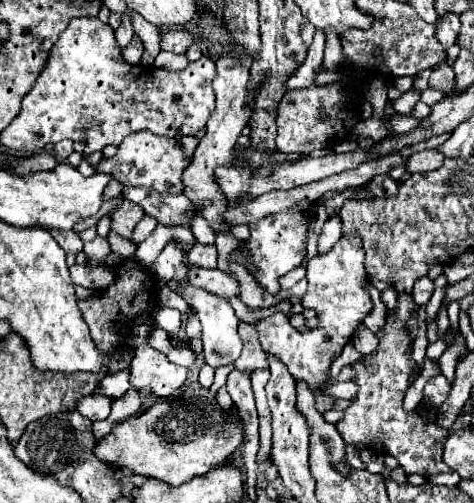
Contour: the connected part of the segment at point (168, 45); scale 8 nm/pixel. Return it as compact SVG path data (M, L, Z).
M168 31L162 35L162 41L160 41L160 47L164 51L174 51L174 53L186 53L186 49L192 45L194 41L194 35L188 33L188 31Z

